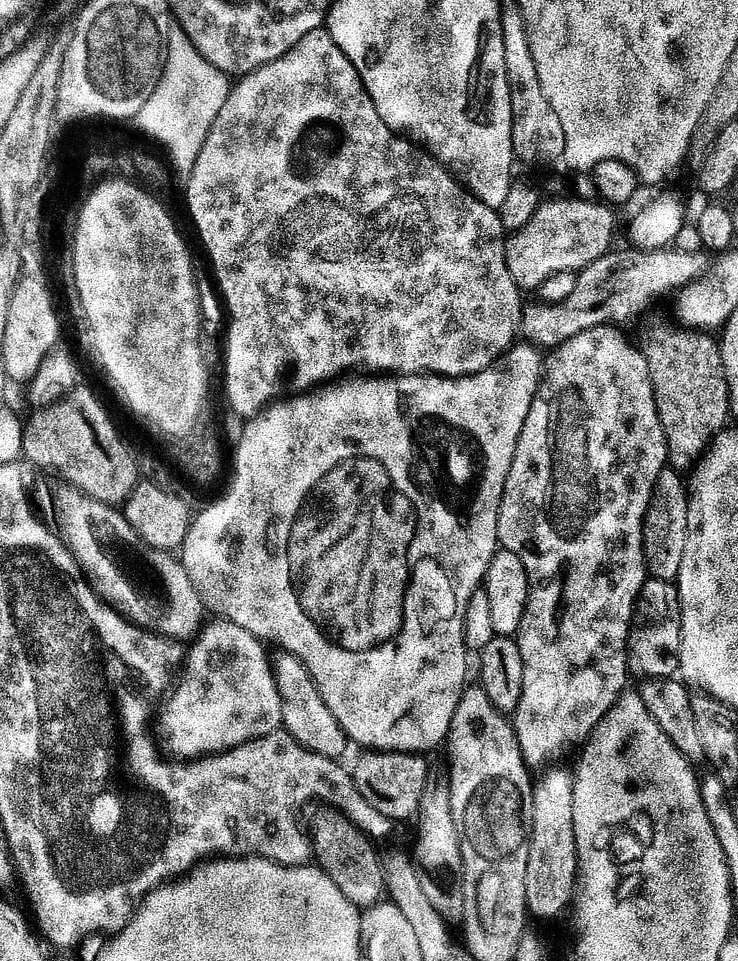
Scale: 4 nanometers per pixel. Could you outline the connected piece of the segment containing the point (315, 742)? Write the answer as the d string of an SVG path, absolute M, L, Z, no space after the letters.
M282 650L271 657L272 672L276 676L278 694L282 698L283 727L291 732L297 740L318 750L323 756L340 758L346 745L346 737L334 718L330 706L322 698L322 694L310 669L304 661L292 650Z

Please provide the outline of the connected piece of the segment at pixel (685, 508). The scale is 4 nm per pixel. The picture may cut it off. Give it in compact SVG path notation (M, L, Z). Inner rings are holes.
M669 466L658 474L654 494L644 519L644 551L648 571L657 580L675 581L680 574L682 558L686 558L690 530L690 488L677 469Z

